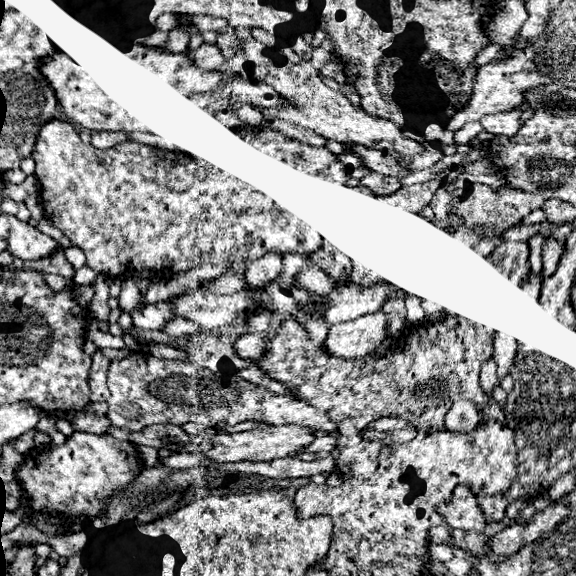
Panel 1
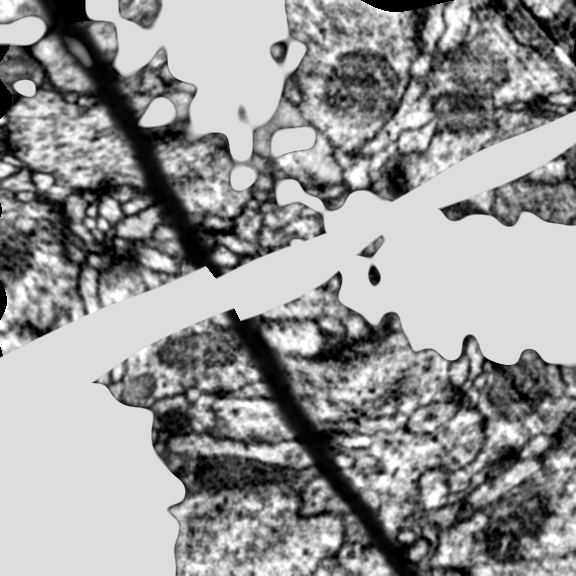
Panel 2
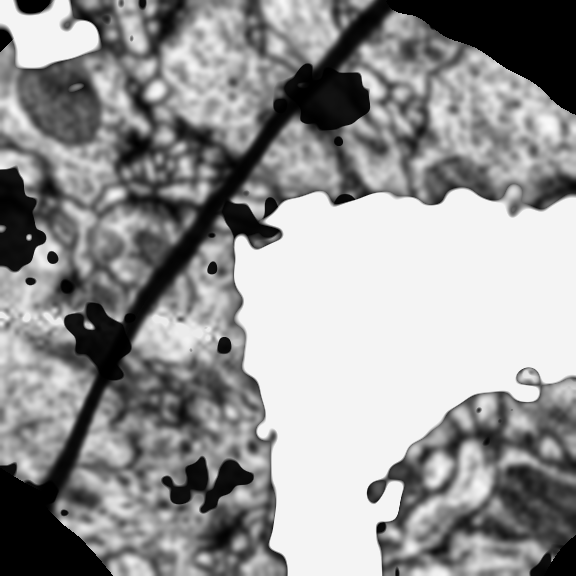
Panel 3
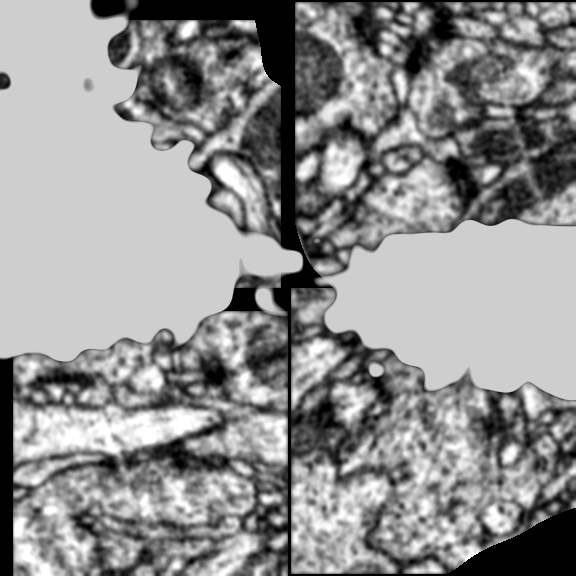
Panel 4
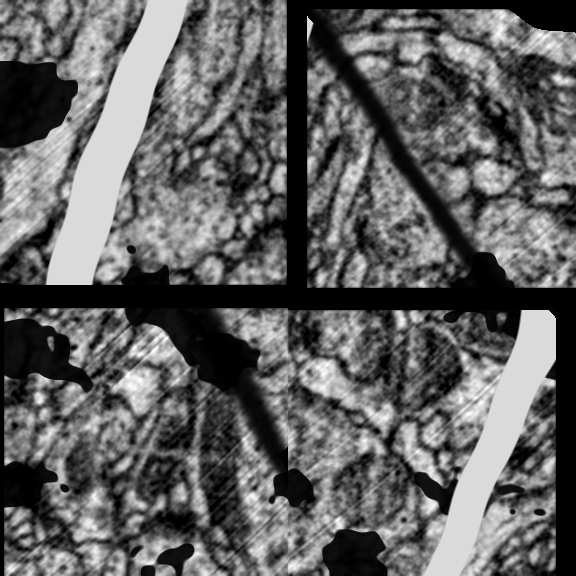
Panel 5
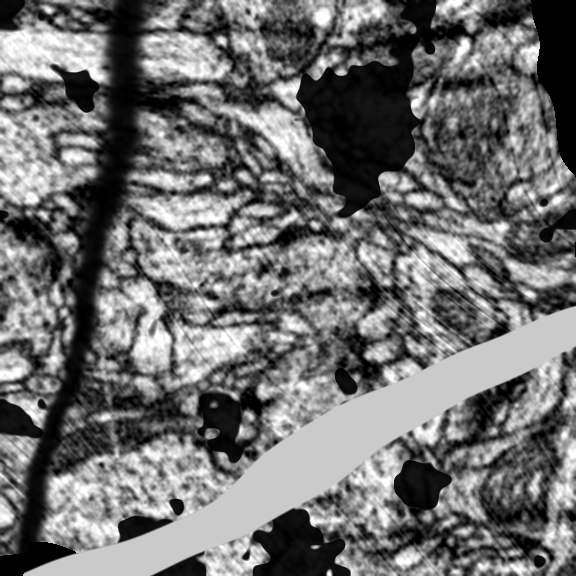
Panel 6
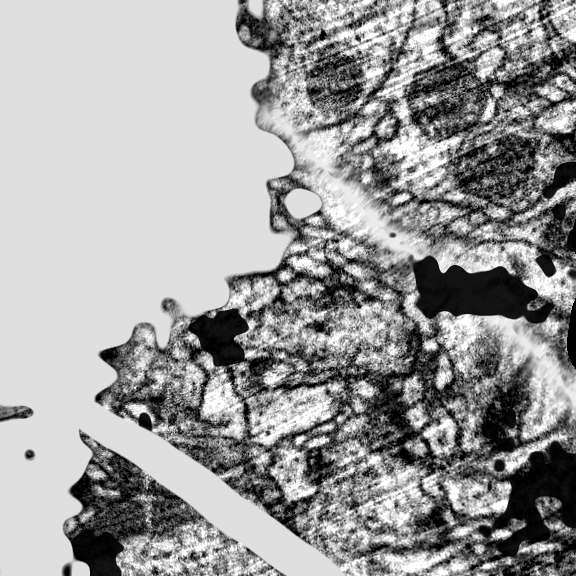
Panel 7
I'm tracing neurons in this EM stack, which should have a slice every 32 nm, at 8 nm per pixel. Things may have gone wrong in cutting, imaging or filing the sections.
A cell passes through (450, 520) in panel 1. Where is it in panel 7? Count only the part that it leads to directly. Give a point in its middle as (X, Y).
(442, 435)

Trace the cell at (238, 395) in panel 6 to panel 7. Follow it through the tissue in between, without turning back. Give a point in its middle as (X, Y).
(290, 466)

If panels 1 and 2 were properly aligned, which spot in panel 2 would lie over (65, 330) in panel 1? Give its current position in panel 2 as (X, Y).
(42, 237)

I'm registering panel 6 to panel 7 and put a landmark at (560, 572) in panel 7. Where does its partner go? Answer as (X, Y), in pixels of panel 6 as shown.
(524, 566)

